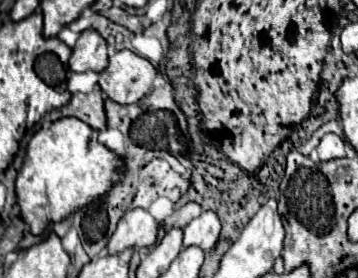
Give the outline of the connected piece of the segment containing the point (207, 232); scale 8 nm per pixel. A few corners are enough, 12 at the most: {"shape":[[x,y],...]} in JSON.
{"shape":[[214,211],[184,227],[184,247],[210,251],[220,235]]}

